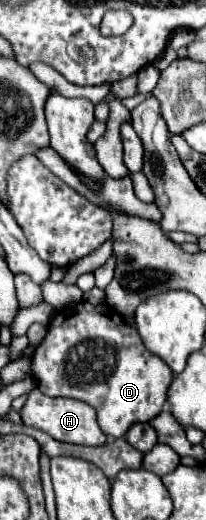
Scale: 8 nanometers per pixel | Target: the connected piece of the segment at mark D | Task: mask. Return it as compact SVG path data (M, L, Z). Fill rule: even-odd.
M84 300L54 314L44 340L38 344L32 356L32 376L34 380L38 380L38 388L46 396L88 402L96 410L98 426L108 438L122 438L132 424L152 420L162 410L166 402L166 390L172 382L172 370L158 356L150 354L144 348L132 324L128 324L110 306L94 306Z

